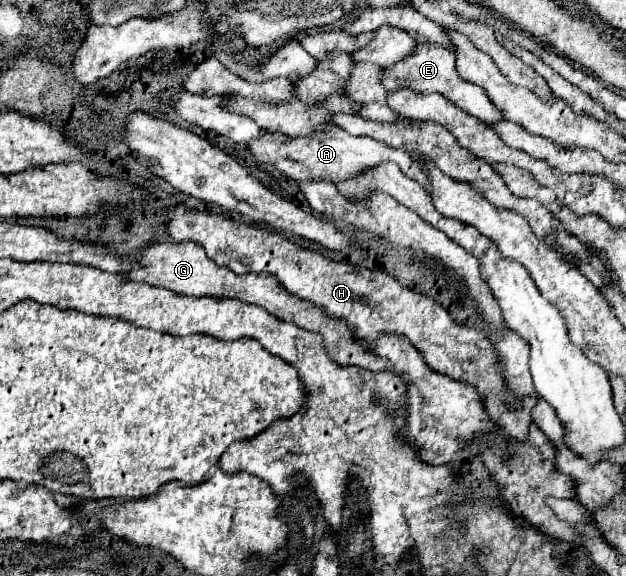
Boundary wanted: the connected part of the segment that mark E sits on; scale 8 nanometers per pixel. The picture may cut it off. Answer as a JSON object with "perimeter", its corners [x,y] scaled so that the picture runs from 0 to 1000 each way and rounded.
{"perimeter":[[[668,78],[649,102],[642,102],[629,116],[617,120],[613,151],[620,151],[620,158],[655,155],[661,161],[703,161],[712,172],[719,172],[728,186],[744,193],[748,200],[757,200],[776,214],[792,217],[796,210],[805,210],[805,200],[799,196],[799,189],[792,189],[792,182],[786,182],[786,175],[773,161],[773,155],[735,137],[735,130],[728,127],[728,95],[700,78]]]}

